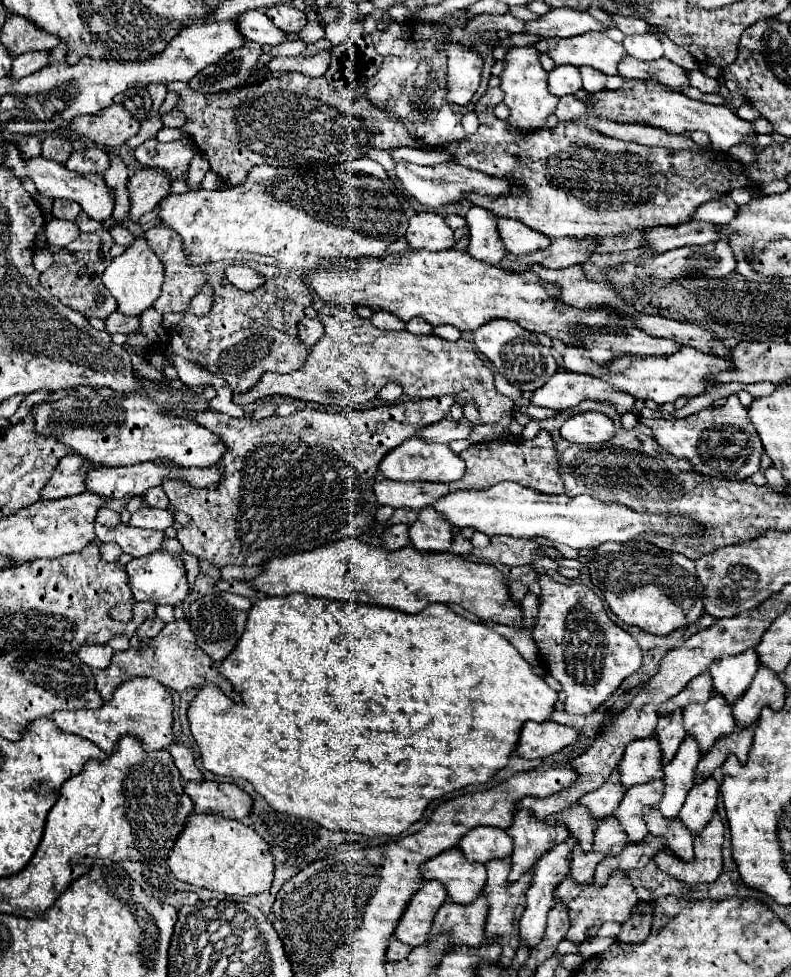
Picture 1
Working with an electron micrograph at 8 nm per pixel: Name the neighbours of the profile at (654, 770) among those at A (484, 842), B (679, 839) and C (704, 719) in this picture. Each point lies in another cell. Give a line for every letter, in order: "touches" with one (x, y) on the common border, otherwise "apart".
A: apart
B: apart
C: apart

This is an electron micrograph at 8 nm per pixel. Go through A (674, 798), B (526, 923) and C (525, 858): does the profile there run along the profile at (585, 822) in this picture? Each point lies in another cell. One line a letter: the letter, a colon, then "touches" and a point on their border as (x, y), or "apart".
A: apart
B: touches (574, 839)
C: touches (558, 824)

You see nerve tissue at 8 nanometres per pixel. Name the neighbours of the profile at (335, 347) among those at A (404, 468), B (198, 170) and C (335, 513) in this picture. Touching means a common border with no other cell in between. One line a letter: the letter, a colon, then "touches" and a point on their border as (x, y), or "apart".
A: apart
B: apart
C: touches (434, 397)

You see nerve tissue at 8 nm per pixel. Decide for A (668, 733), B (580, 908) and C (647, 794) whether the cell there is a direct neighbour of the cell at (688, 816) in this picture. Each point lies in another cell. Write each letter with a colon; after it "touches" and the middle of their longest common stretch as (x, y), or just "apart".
A: apart
B: apart
C: apart

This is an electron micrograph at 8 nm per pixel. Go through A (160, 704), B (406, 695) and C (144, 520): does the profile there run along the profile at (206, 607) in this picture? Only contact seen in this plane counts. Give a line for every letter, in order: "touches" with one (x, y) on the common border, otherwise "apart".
A: apart
B: touches (238, 640)
C: apart

